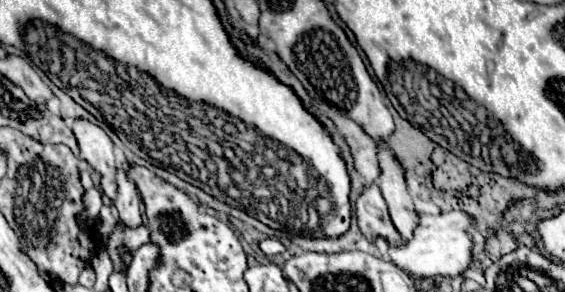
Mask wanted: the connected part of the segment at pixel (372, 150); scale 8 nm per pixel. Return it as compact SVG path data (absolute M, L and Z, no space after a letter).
M334 117L334 123L346 135L346 141L348 141L348 145L352 149L352 155L354 155L356 169L364 177L366 185L376 183L376 179L380 175L378 145L376 145L376 141L358 123L354 123L354 121Z

